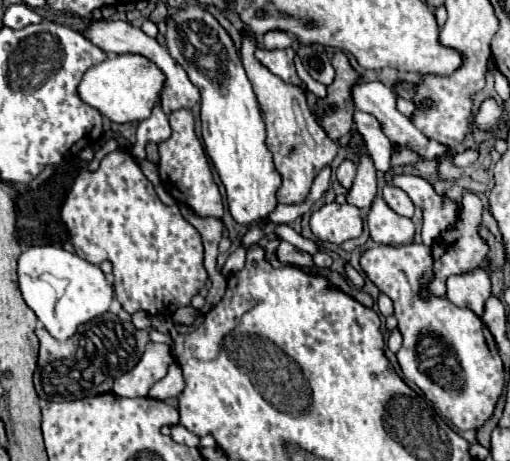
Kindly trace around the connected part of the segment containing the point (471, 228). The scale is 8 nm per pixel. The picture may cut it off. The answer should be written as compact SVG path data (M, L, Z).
M467 194L463 198L463 204L461 204L461 214L459 214L459 220L453 228L449 228L445 232L445 238L439 238L435 244L433 244L433 268L435 268L435 280L431 280L425 288L425 294L435 294L435 296L445 296L445 278L451 276L451 274L461 274L461 272L467 272L471 268L477 268L481 266L485 254L487 254L487 244L485 240L481 240L479 236L479 222L481 222L481 212L483 212L483 204L481 200L475 196L475 194Z

